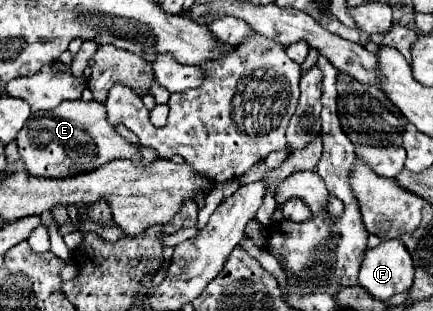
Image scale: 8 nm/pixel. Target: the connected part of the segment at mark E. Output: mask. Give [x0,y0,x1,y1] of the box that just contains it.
[17,100,159,176]

